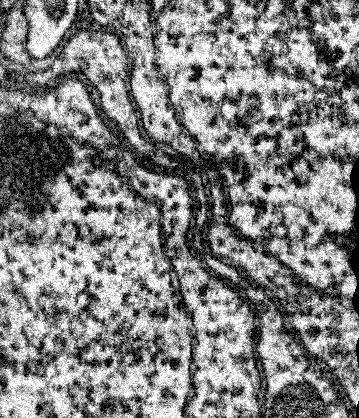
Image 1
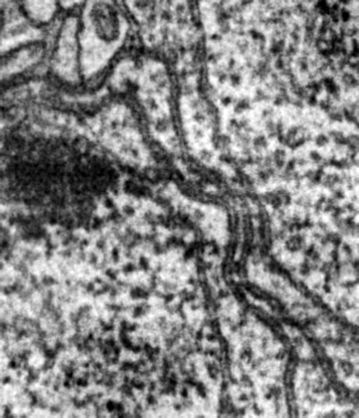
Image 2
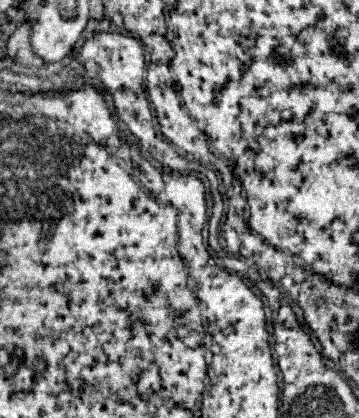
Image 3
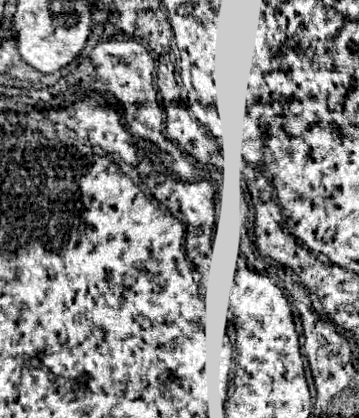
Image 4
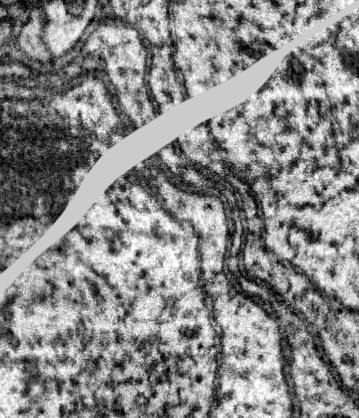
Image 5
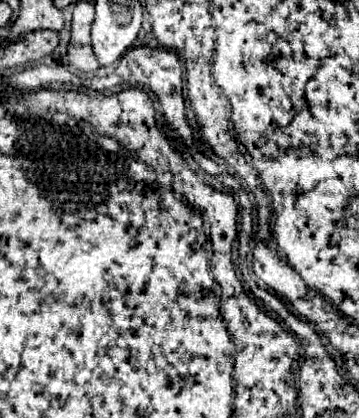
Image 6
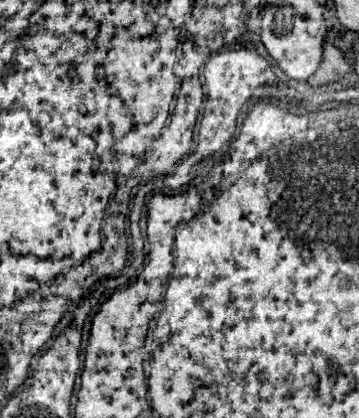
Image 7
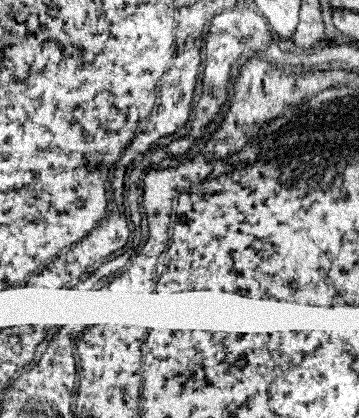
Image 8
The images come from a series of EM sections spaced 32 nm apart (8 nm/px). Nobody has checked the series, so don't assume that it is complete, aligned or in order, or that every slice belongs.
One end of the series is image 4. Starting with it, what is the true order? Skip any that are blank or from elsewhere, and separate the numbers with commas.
4, 7, 3, 5, 1, 2, 8, 6

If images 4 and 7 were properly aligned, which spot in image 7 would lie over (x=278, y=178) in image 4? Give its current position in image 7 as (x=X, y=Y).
(x=104, y=193)

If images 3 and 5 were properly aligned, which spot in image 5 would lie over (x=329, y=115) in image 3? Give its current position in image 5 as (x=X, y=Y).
(x=349, y=140)

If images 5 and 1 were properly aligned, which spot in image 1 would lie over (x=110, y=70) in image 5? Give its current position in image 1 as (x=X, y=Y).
(x=90, y=76)

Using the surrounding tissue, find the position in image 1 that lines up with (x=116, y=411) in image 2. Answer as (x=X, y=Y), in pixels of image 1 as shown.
(x=87, y=386)

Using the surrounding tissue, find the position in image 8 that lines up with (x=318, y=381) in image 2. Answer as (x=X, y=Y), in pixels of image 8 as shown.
(x=50, y=365)

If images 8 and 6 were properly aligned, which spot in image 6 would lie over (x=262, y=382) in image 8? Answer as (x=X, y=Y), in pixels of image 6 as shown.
(x=111, y=384)

